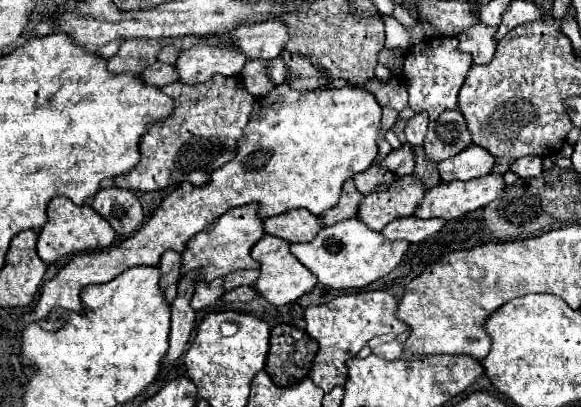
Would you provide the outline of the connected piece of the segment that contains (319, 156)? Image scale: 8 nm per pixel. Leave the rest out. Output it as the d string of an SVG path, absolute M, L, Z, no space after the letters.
M278 85L274 87L266 97L262 97L260 101L254 103L254 111L250 113L250 121L244 127L244 135L242 141L238 141L236 147L236 155L232 161L228 161L226 165L222 165L220 169L216 169L210 177L210 181L202 187L194 187L188 185L184 181L184 185L178 185L176 191L172 191L162 205L154 211L154 215L128 239L120 241L116 247L110 245L108 249L100 249L100 251L88 251L88 253L78 253L74 255L68 265L64 265L54 279L46 281L42 287L42 295L34 307L32 313L26 313L20 323L18 329L22 331L26 323L40 323L44 329L52 331L58 329L60 323L58 321L44 321L46 315L60 307L60 309L68 309L68 311L80 311L82 309L82 301L80 301L80 291L84 285L90 283L108 283L114 277L118 277L120 273L124 273L130 267L138 267L138 265L158 265L160 257L164 251L178 251L182 253L186 249L186 243L200 231L204 231L208 225L212 225L218 217L222 217L228 209L240 207L240 205L248 205L248 203L258 203L260 209L260 217L272 217L272 215L280 215L286 213L290 209L308 209L314 215L320 215L322 211L330 209L332 205L336 205L338 197L340 197L340 189L344 185L344 181L348 177L354 177L356 173L362 173L364 169L368 169L376 155L378 155L378 137L380 137L380 105L374 99L372 93L364 91L364 89L352 89L352 87L342 87L342 89L316 89L316 91L294 91L288 85Z

